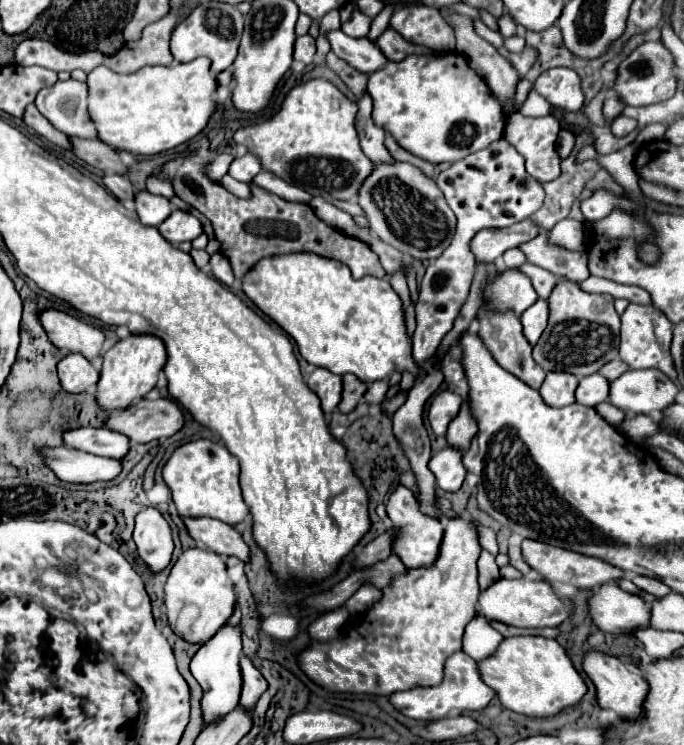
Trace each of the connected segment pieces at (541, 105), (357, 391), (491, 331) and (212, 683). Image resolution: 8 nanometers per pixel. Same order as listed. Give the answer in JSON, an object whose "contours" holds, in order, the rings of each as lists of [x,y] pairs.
{"contours":[[[[533,89],[521,106],[519,112],[529,117],[541,117],[550,113],[551,105]]],[[[345,374],[343,376],[343,398],[337,408],[341,412],[351,412],[357,406],[357,402],[361,400],[361,396],[365,394],[365,390],[367,390],[367,386],[361,384],[361,380],[357,380],[357,376]]],[[[489,280],[489,284],[485,286],[483,290],[483,304],[481,308],[477,310],[477,326],[479,326],[479,336],[481,340],[485,342],[485,346],[489,348],[489,352],[493,354],[493,358],[497,360],[497,364],[501,368],[505,368],[507,372],[511,372],[513,376],[517,376],[519,380],[523,380],[525,384],[529,384],[531,388],[539,390],[539,386],[543,384],[545,380],[545,370],[533,360],[531,356],[531,344],[525,340],[523,336],[523,326],[521,326],[521,320],[519,316],[513,312],[513,310],[505,310],[505,312],[495,312],[491,308],[491,302],[489,302],[489,294],[491,294],[491,284],[493,280]]],[[[223,626],[211,640],[207,640],[197,654],[191,660],[191,674],[199,682],[203,690],[201,698],[201,716],[203,716],[203,726],[207,728],[213,722],[219,722],[221,716],[227,716],[231,710],[237,708],[239,696],[241,696],[241,670],[239,670],[239,660],[241,660],[241,628],[233,626]]]]}

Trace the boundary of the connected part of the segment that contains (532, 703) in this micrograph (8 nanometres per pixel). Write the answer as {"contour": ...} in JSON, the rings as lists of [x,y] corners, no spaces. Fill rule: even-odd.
{"contour":[[[517,636],[505,638],[495,654],[479,662],[485,684],[493,686],[501,704],[513,712],[545,718],[555,716],[569,706],[577,706],[587,694],[583,676],[575,670],[565,648],[551,638]]]}

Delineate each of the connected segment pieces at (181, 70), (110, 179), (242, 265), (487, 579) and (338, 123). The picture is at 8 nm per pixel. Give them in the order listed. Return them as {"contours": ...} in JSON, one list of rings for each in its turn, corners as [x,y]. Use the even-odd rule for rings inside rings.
{"contours":[[[[201,56],[201,58],[195,58],[193,62],[185,62],[185,64],[171,64],[171,66],[145,66],[141,68],[139,72],[135,74],[127,74],[127,76],[119,76],[115,74],[113,70],[109,70],[107,66],[97,66],[95,70],[89,72],[87,76],[87,86],[89,86],[89,114],[93,116],[93,122],[97,124],[97,132],[101,136],[101,142],[113,146],[113,148],[121,148],[121,150],[127,150],[127,152],[133,152],[133,154],[145,154],[145,156],[151,156],[151,154],[159,154],[159,152],[165,152],[165,150],[171,150],[183,142],[189,142],[191,138],[195,138],[211,120],[211,116],[217,112],[217,100],[215,100],[215,90],[217,90],[217,76],[211,72],[211,60]]],[[[107,174],[107,176],[103,176],[103,184],[105,184],[105,188],[107,190],[111,190],[121,202],[125,202],[125,200],[133,200],[133,186],[131,186],[131,182],[125,178],[125,176],[121,176],[121,174]]],[[[187,156],[175,158],[163,166],[163,174],[169,176],[175,184],[175,194],[197,208],[205,218],[211,220],[215,228],[215,238],[221,242],[221,254],[229,258],[235,280],[241,282],[245,274],[261,260],[277,254],[291,254],[291,252],[313,252],[317,256],[333,258],[347,264],[353,272],[353,278],[375,276],[383,278],[385,270],[377,258],[377,254],[369,248],[369,244],[345,236],[335,228],[329,228],[323,220],[319,220],[309,204],[295,204],[287,202],[263,188],[251,186],[251,198],[243,200],[227,192],[221,184],[209,182],[203,174],[203,164],[207,158]]],[[[481,552],[479,556],[479,586],[481,586],[481,592],[485,592],[493,582],[497,582],[501,578],[499,574],[499,566],[495,564],[495,558],[489,556],[489,552]]],[[[315,78],[293,86],[279,112],[265,122],[239,128],[233,134],[233,140],[245,144],[247,150],[261,160],[265,172],[271,172],[309,194],[325,200],[353,200],[361,180],[373,170],[373,162],[361,152],[353,128],[355,114],[355,102],[341,94],[331,82]]]]}

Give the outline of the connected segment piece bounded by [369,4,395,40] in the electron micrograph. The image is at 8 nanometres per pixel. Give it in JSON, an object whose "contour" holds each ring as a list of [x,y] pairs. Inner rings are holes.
{"contour":[[[387,4],[385,8],[383,8],[383,12],[379,12],[379,16],[375,16],[373,18],[373,24],[371,24],[371,32],[369,32],[369,38],[377,38],[383,30],[385,30],[385,26],[389,24],[389,20],[391,20],[391,12],[395,12],[395,8],[393,8],[393,4]]]}

